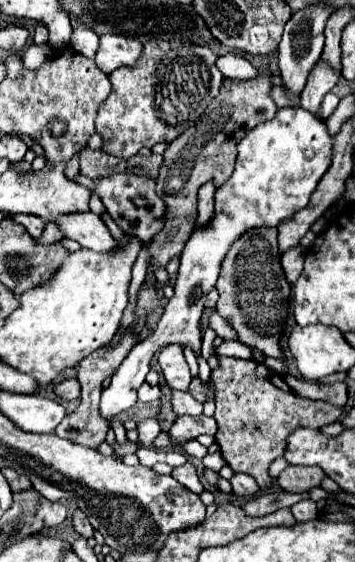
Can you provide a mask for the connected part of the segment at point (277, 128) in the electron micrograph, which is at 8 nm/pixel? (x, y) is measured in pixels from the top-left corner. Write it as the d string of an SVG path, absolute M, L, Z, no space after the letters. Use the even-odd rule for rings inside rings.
M285 107L277 111L271 121L259 123L253 131L249 131L249 135L245 135L245 139L241 139L241 143L237 145L237 161L235 161L235 171L233 175L225 181L225 185L217 187L215 191L215 213L213 213L213 223L209 223L209 227L195 227L189 241L185 243L185 249L181 253L181 265L179 265L179 275L177 275L177 283L175 283L175 295L169 299L169 303L165 305L165 311L161 315L161 321L157 323L157 327L151 331L151 335L147 335L141 343L137 343L131 353L125 357L125 361L119 365L117 373L111 379L111 385L107 389L103 389L101 393L101 415L105 419L111 419L113 415L127 411L129 407L135 405L137 401L137 389L145 383L145 375L149 373L149 363L151 357L155 355L157 349L171 345L171 343L179 343L185 347L191 347L196 355L199 373L198 376L202 380L202 384L207 391L207 399L203 403L203 414L213 417L215 412L215 393L208 388L208 379L211 374L211 368L201 354L201 327L199 327L199 319L203 313L203 303L205 303L205 295L215 287L217 277L219 277L219 269L221 269L221 261L225 259L229 247L249 229L257 229L257 227L269 227L275 229L279 227L285 219L291 219L297 211L301 211L303 207L307 207L311 193L315 191L319 179L325 175L325 171L331 165L331 135L325 127L325 123L321 119L317 119L312 113L302 109L301 107Z

